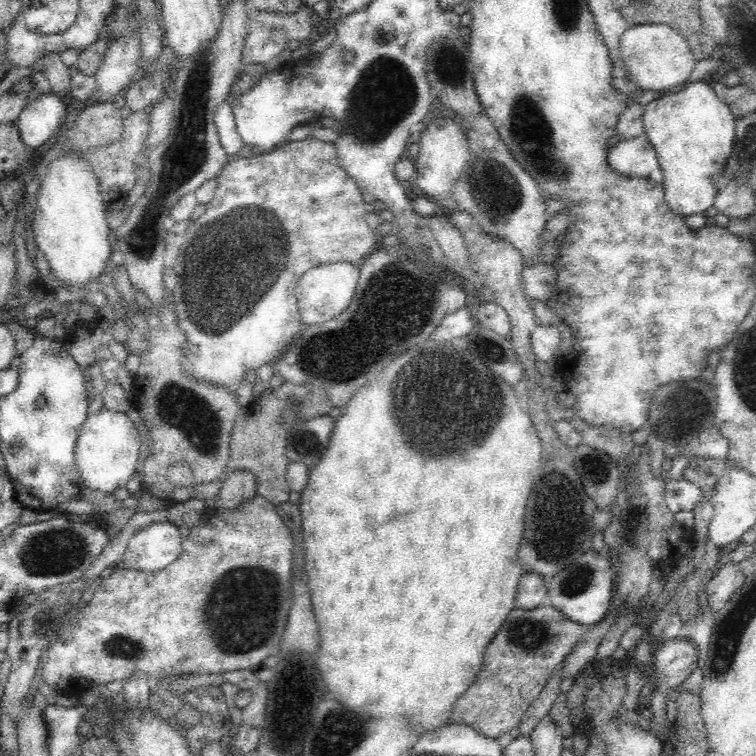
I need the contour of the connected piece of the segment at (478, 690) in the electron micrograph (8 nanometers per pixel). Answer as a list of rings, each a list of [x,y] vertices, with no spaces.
[[[542,606],[534,609],[516,607],[502,624],[496,637],[490,642],[484,652],[484,660],[476,680],[466,689],[454,706],[450,722],[469,724],[478,729],[483,735],[496,738],[513,728],[524,719],[527,709],[538,698],[546,681],[551,677],[554,669],[573,651],[574,646],[582,638],[585,627],[568,620],[562,613],[552,606]]]

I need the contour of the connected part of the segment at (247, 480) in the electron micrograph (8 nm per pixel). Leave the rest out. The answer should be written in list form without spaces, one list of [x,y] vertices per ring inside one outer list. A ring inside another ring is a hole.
[[[250,471],[232,472],[216,498],[214,508],[234,508],[256,495],[256,477]]]

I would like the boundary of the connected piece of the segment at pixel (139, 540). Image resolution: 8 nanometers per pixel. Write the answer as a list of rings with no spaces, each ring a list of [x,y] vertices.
[[[154,522],[142,527],[126,545],[124,568],[156,573],[178,560],[182,533],[174,522]]]

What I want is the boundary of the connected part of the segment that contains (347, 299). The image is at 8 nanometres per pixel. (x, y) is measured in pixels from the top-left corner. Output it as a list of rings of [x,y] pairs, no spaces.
[[[322,263],[310,268],[310,272],[300,277],[294,295],[297,298],[299,313],[305,326],[324,324],[336,318],[350,306],[360,276],[360,263]]]

